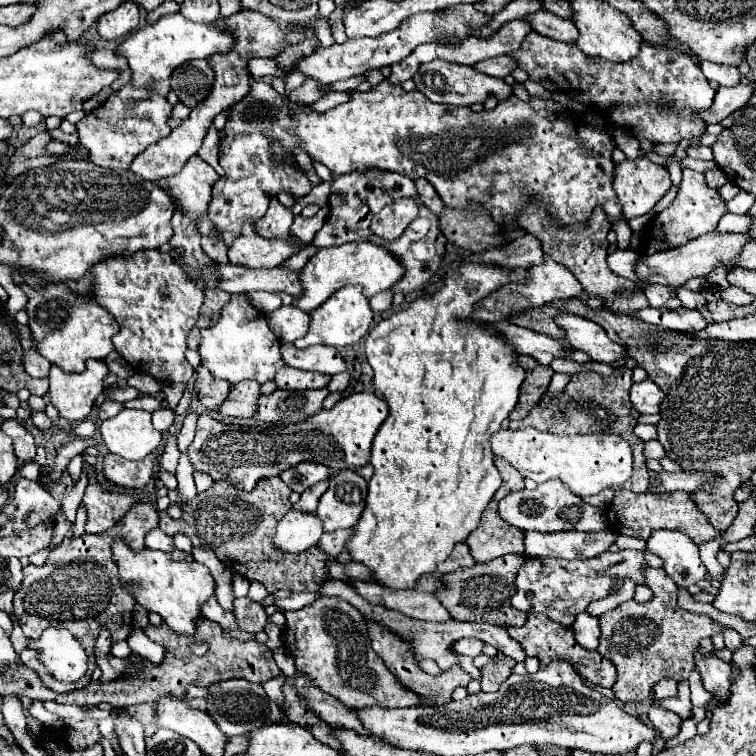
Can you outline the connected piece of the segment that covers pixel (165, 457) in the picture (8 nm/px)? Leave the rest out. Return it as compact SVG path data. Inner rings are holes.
M170 436L167 439L165 451L160 457L160 466L167 472L175 474L176 467L180 458L180 451L178 449L175 436Z

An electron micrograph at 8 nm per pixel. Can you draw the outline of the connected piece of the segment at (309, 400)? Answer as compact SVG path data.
M276 389L270 395L260 395L256 421L272 423L298 423L306 417L316 415L322 409L322 401L328 397L328 389L306 389L306 391L284 391Z

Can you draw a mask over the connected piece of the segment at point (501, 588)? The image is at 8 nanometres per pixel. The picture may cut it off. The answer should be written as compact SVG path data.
M502 555L488 563L476 563L476 567L466 567L460 571L452 571L442 575L444 589L434 593L436 599L448 609L454 621L474 621L474 623L490 623L498 627L522 627L526 621L526 613L516 611L510 603L514 596L515 576L520 569L524 555Z

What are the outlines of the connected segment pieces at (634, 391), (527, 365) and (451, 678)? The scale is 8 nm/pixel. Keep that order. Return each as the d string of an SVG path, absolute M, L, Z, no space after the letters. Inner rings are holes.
M646 379L646 381L642 381L642 383L634 383L632 389L630 389L632 407L634 407L640 415L658 413L662 399L664 399L664 393L660 391L660 387L658 387L652 379Z
M520 355L516 361L520 363L520 367L524 367L526 379L524 379L524 385L520 387L520 397L518 397L514 411L510 413L510 419L520 421L540 401L540 397L544 395L544 391L550 385L550 377L554 371L550 367L540 367L540 363L536 363L536 359L528 359L526 355Z
M366 621L368 623L368 631L370 631L370 641L372 641L372 649L376 651L376 655L384 661L384 665L392 671L392 675L396 675L396 679L400 681L400 685L406 689L406 691L412 691L416 695L422 695L424 699L424 705L430 705L430 707L440 707L444 705L446 701L450 703L452 701L452 691L456 687L466 687L468 681L470 681L470 675L458 667L452 667L450 671L444 671L440 677L432 677L428 673L424 673L422 669L418 669L418 663L416 659L412 657L410 653L410 647L408 643L404 643L398 635L394 635L392 631L388 631L386 627L380 627L378 623L374 621Z

